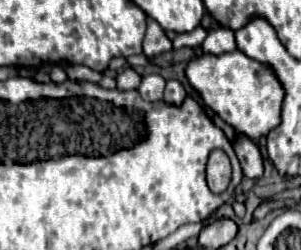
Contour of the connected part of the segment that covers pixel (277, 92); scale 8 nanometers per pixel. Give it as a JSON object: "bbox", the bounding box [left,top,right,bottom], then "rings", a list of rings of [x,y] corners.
{"bbox":[185,51,283,141],"rings":[[[241,51],[223,55],[203,53],[187,63],[185,77],[189,85],[201,95],[205,107],[215,111],[237,133],[243,133],[253,141],[265,137],[273,127],[277,127],[277,123],[281,123],[283,87],[279,79],[273,75],[271,67],[249,59]]]}

